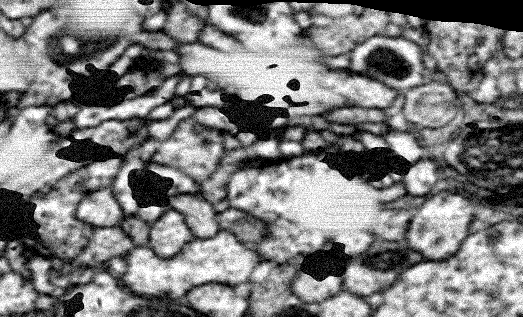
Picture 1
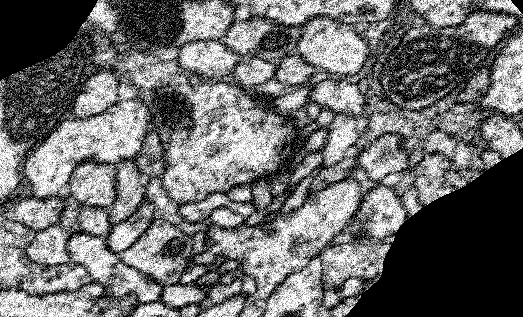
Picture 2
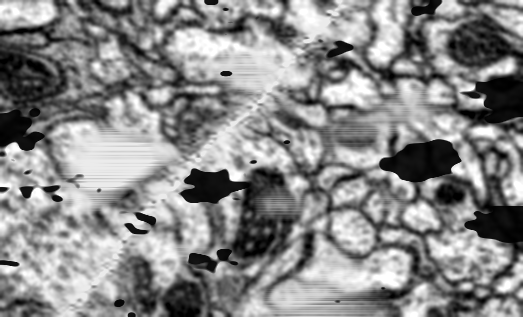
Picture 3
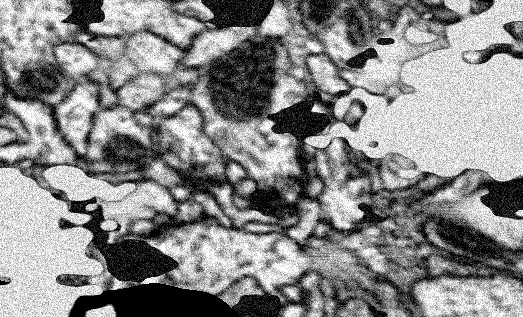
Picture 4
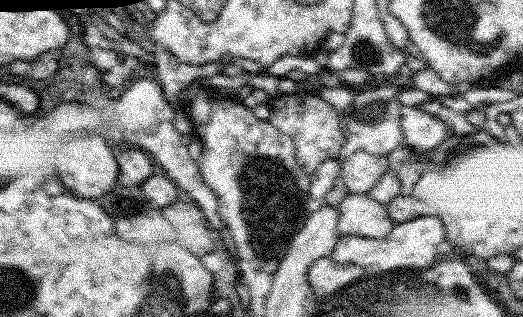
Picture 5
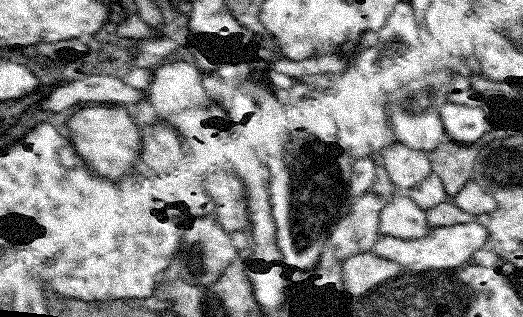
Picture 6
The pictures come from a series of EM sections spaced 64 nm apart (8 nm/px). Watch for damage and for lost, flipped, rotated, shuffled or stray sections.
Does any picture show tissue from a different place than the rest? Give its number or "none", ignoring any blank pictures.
none

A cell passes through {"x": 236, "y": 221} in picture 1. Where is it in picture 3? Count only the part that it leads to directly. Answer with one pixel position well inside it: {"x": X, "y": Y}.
{"x": 316, "y": 203}

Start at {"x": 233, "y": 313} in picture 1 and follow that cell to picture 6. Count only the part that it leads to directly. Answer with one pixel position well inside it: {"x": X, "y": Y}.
{"x": 361, "y": 273}

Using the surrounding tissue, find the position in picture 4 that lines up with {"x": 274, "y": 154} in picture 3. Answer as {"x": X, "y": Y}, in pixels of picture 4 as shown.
{"x": 223, "y": 131}

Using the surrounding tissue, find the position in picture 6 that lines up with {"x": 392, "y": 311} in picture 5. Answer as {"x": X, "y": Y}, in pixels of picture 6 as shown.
{"x": 418, "y": 310}

